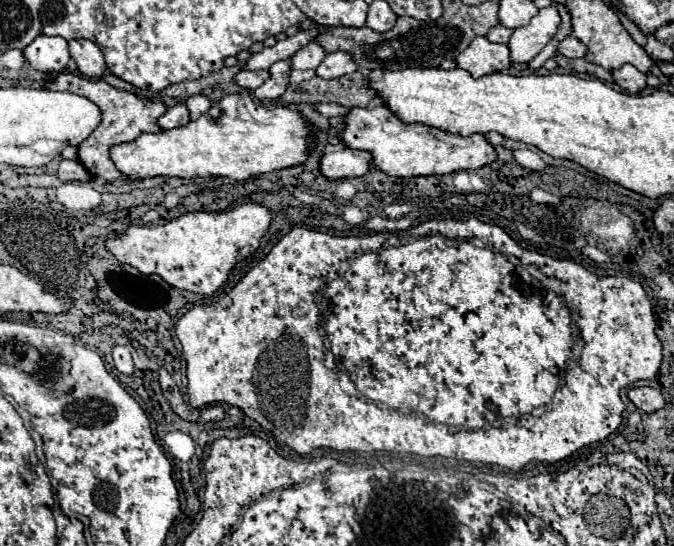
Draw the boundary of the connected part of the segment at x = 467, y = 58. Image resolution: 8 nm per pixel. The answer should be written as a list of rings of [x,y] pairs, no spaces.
[[[475,38],[467,50],[463,50],[455,58],[457,66],[467,70],[473,78],[501,72],[505,68],[511,68],[511,56],[507,44],[493,44],[487,38]]]

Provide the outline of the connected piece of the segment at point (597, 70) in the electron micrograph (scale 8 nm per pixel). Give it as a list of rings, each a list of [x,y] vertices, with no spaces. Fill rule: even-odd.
[[[555,56],[555,62],[561,66],[561,68],[567,68],[571,72],[581,72],[581,74],[591,74],[591,76],[597,76],[599,80],[603,82],[613,82],[611,78],[611,72],[603,70],[601,66],[585,60],[585,58],[567,58],[567,56]]]

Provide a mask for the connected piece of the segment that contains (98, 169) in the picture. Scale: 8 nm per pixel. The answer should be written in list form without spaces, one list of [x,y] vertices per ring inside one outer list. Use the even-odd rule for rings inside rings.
[[[61,72],[55,78],[49,78],[45,82],[45,88],[85,96],[85,98],[93,100],[97,104],[97,108],[101,110],[101,124],[91,132],[91,136],[87,140],[83,140],[79,144],[79,160],[91,176],[103,178],[107,184],[111,184],[115,180],[127,180],[127,176],[123,172],[119,172],[117,166],[113,164],[113,160],[109,156],[109,148],[113,148],[117,144],[133,142],[141,132],[153,132],[153,134],[161,132],[161,126],[157,124],[157,120],[159,120],[159,116],[163,116],[167,112],[167,106],[163,102],[153,102],[153,100],[147,100],[147,98],[139,98],[133,92],[113,88],[105,80],[89,80],[89,78],[71,74],[71,72]]]

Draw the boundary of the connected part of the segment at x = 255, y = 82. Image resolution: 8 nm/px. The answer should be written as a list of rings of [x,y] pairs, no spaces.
[[[241,68],[237,74],[235,74],[235,84],[241,86],[241,88],[247,88],[247,90],[255,90],[263,84],[263,80],[269,76],[269,72],[265,70],[257,70],[257,72],[249,72],[245,68]]]

